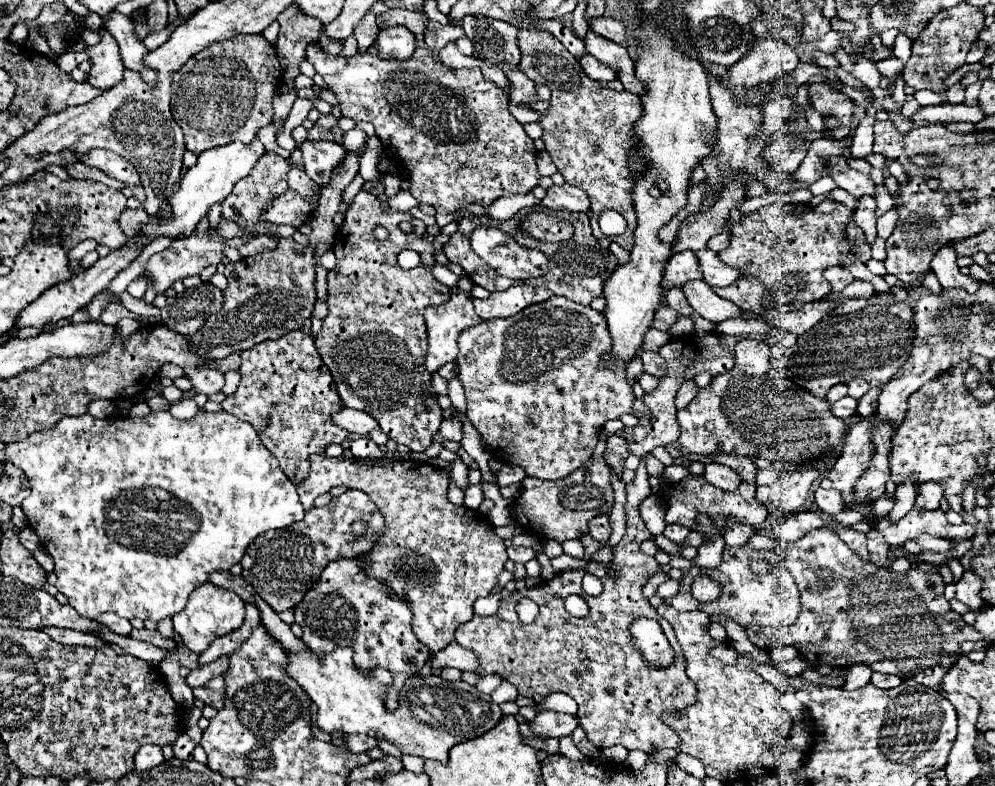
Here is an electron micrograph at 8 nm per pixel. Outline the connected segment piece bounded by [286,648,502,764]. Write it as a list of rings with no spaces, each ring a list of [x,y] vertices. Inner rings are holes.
[[[334,648],[332,654],[322,656],[312,650],[286,654],[286,674],[294,678],[318,706],[316,722],[328,734],[368,734],[396,744],[402,754],[432,758],[446,764],[454,744],[486,734],[502,718],[500,706],[492,702],[490,694],[482,694],[476,686],[466,682],[446,682],[436,674],[410,676],[400,690],[400,706],[388,712],[384,708],[384,698],[392,682],[390,674],[380,668],[358,672],[352,654],[352,648]]]

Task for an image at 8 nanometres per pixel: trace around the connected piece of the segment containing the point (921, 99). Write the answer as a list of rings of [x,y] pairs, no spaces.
[[[916,90],[914,98],[918,100],[920,106],[930,106],[930,104],[938,104],[938,102],[942,102],[942,98],[940,98],[936,92],[932,92],[932,90]]]

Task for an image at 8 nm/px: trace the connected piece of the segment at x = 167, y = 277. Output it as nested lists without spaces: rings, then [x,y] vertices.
[[[188,234],[184,238],[176,238],[172,240],[172,244],[158,252],[152,254],[144,266],[144,274],[152,280],[150,284],[154,286],[156,294],[162,294],[164,290],[168,290],[176,280],[182,280],[184,276],[192,276],[192,274],[200,274],[208,264],[220,264],[222,262],[222,248],[226,246],[226,242],[212,234],[212,236],[196,236],[196,234]]]

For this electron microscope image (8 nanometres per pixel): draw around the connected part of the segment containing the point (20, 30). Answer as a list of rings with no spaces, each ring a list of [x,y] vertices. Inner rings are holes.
[[[20,20],[12,29],[10,37],[7,39],[9,42],[17,44],[23,43],[28,38],[30,28],[25,20]]]

